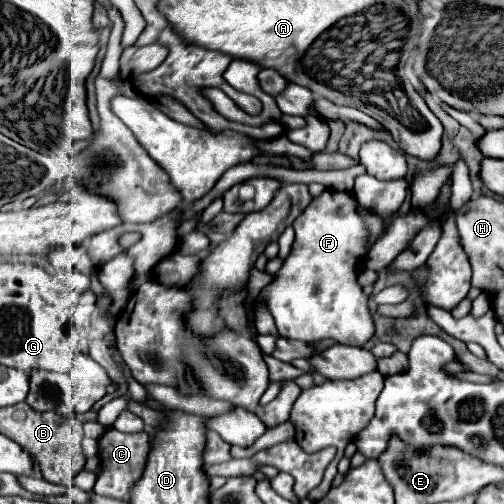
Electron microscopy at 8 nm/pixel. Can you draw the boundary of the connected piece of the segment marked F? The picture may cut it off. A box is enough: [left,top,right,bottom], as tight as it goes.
[263,190,375,346]

